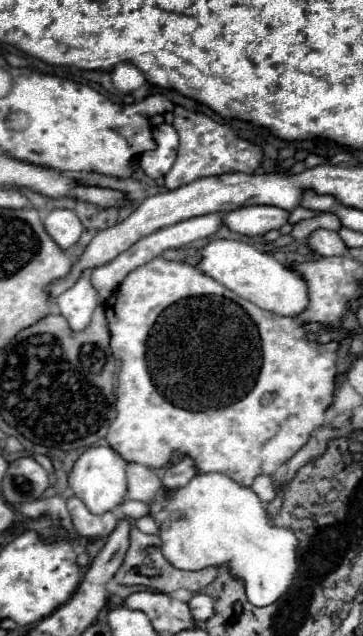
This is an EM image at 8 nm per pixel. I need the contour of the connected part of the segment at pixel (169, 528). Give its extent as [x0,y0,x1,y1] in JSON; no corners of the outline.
[149,473,297,607]

